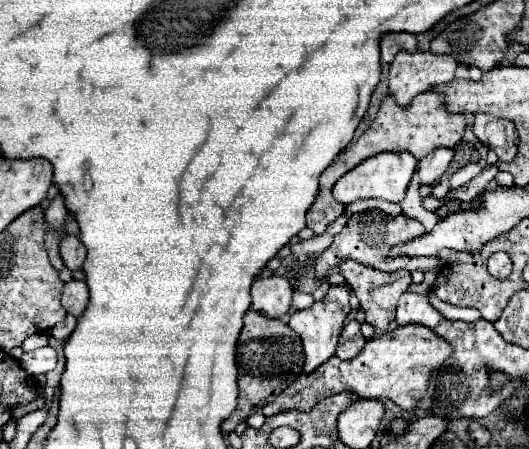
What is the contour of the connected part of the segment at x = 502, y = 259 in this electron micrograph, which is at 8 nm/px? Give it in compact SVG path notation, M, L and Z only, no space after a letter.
M494 253L490 259L488 259L488 271L490 275L494 277L504 277L510 273L510 259L506 253Z

